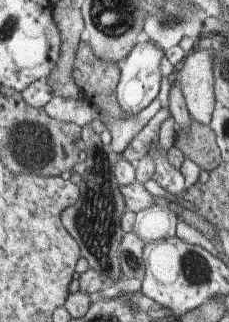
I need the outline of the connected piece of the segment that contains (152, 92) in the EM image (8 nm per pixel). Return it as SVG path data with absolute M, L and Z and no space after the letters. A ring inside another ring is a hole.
M141 39L121 62L116 99L125 115L135 116L158 97L162 57L164 52L157 45Z

